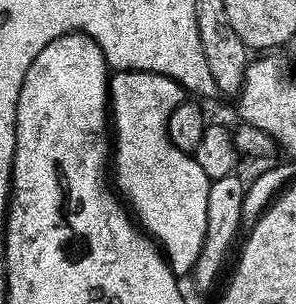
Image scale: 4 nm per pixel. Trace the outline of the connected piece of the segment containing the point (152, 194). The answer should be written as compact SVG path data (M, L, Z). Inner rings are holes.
M121 70L110 78L115 189L131 208L141 229L160 247L177 276L195 269L207 243L209 194L216 194L215 190L240 190L240 198L244 200L247 191L245 181L236 174L212 182L193 155L167 141L170 115L185 98L185 88L161 74Z

